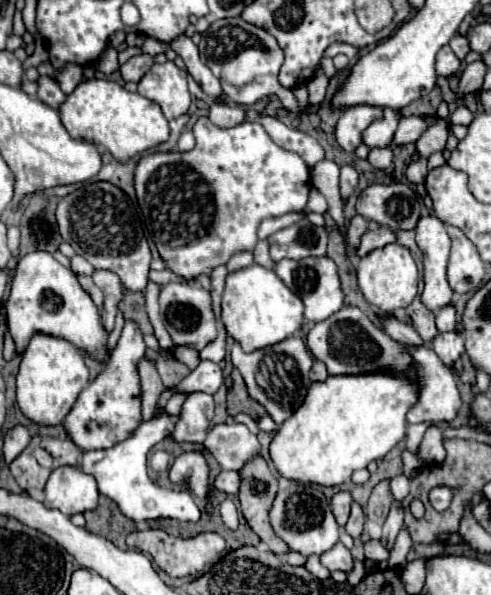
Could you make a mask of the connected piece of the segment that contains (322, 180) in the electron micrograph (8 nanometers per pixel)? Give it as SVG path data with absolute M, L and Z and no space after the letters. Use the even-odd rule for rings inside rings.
M331 162L319 164L313 168L313 186L327 198L329 214L335 220L339 232L345 236L345 222L343 222L343 202L339 196L340 167ZM325 166L325 168L323 168Z

